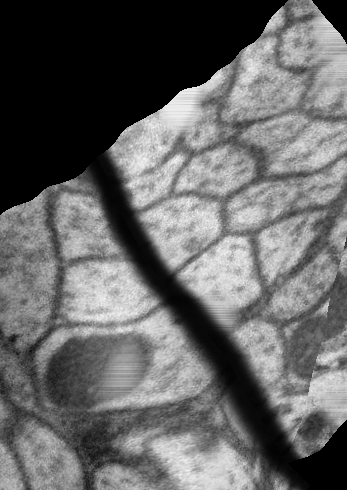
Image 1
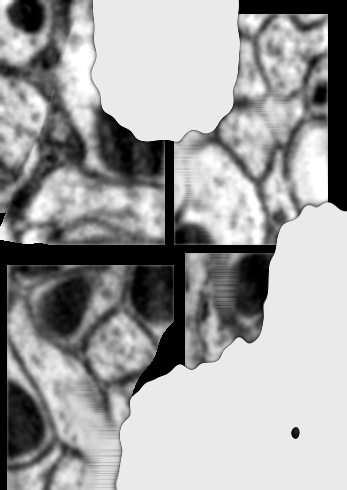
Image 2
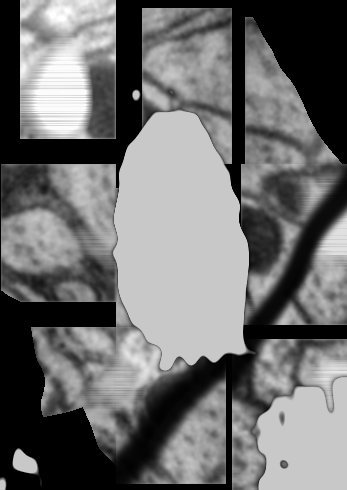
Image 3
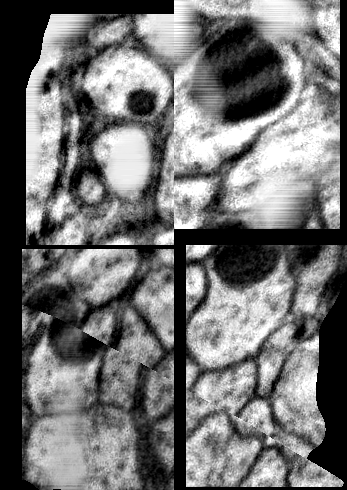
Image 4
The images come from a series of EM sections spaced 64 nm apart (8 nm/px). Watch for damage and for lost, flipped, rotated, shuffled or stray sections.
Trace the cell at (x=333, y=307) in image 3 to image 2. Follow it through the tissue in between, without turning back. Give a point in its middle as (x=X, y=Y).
(x=242, y=129)

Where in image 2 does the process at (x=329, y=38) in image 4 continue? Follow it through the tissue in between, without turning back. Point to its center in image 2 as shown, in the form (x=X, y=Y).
(x=70, y=488)

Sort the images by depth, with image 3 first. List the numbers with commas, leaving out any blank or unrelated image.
3, 1, 4, 2

